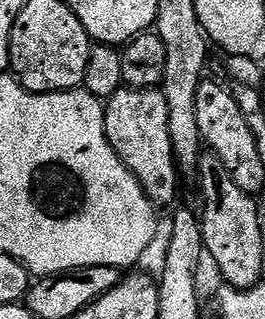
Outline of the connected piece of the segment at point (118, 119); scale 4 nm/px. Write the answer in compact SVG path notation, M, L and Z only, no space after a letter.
M162 88L119 89L106 98L103 114L105 135L113 151L117 151L121 163L133 171L152 205L174 206L175 196L179 193L181 170L175 163L173 143L169 139L169 103L165 103Z

